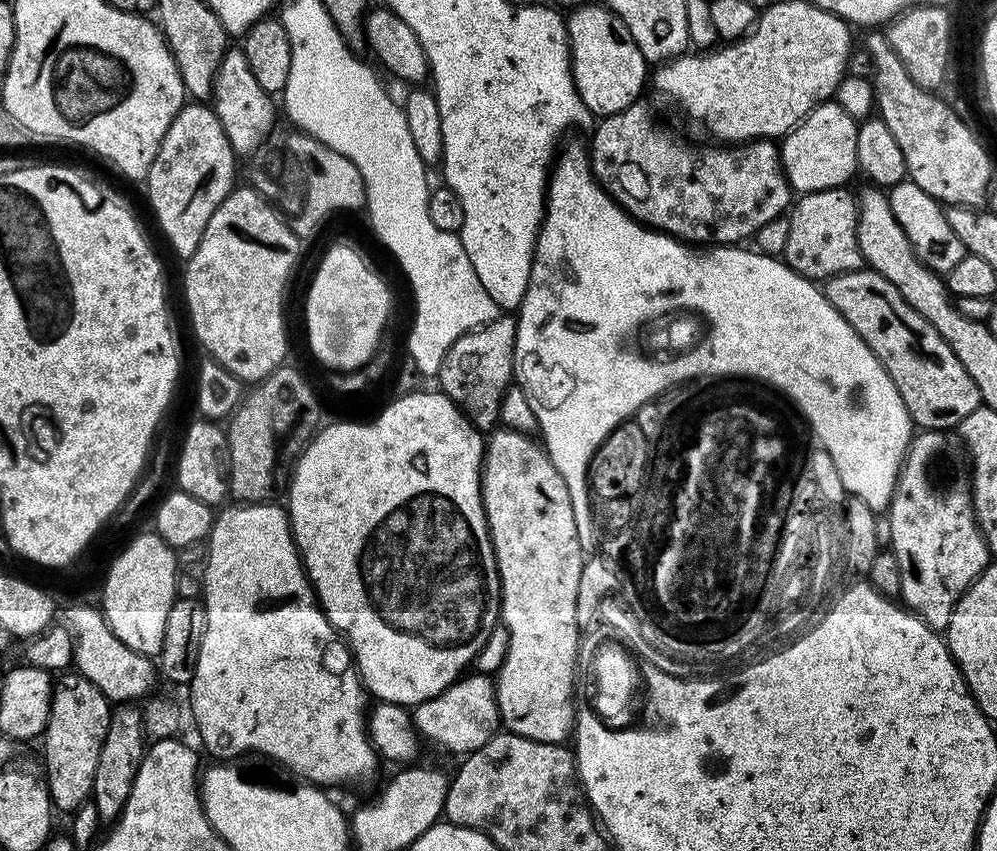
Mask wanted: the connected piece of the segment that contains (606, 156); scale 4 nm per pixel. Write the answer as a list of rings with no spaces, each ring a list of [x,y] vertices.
[[[637,102],[621,112],[610,112],[603,117],[604,120],[592,132],[592,144],[590,143],[590,159],[592,162],[592,174],[604,188],[604,191],[624,209],[628,215],[639,220],[641,224],[666,232],[675,236],[677,240],[683,240],[685,244],[693,246],[736,246],[741,242],[748,242],[755,237],[766,222],[774,222],[781,219],[789,211],[794,200],[794,189],[784,175],[784,167],[780,165],[780,149],[771,139],[750,140],[736,142],[731,146],[718,146],[722,148],[699,148],[696,144],[687,144],[680,136],[667,132],[664,128],[652,124],[652,116],[643,108],[643,103]]]

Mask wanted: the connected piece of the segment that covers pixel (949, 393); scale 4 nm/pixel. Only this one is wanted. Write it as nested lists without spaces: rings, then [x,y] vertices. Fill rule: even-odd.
[[[871,270],[843,272],[823,281],[824,297],[850,322],[850,326],[870,346],[870,350],[884,363],[913,425],[920,430],[952,430],[976,408],[981,407],[978,386],[966,374],[962,362],[918,310],[914,310],[894,290],[882,274]]]

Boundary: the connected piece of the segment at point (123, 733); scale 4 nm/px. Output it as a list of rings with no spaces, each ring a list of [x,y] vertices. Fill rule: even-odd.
[[[128,702],[117,705],[113,709],[110,726],[103,740],[90,797],[98,808],[101,823],[112,824],[119,819],[129,800],[130,790],[133,788],[134,778],[145,751],[143,711],[137,705]]]

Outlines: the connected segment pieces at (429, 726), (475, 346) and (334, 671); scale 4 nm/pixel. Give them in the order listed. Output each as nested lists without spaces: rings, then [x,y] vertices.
[[[473,674],[451,684],[445,692],[415,705],[413,725],[425,741],[437,744],[448,752],[467,754],[486,746],[501,727],[500,711],[496,705],[496,686],[491,675]]]
[[[516,318],[499,319],[473,329],[447,351],[436,380],[445,396],[459,404],[461,411],[481,432],[495,429],[500,417],[501,398],[511,385],[515,373]]]
[[[261,502],[259,504],[241,503],[236,508],[225,507],[224,513],[217,515],[212,522],[212,530],[206,539],[206,559],[202,564],[202,603],[206,610],[206,634],[202,638],[202,646],[198,654],[198,666],[194,670],[194,678],[190,685],[192,691],[192,716],[196,719],[196,728],[200,731],[200,740],[209,748],[210,751],[224,762],[235,761],[235,756],[240,756],[243,752],[261,752],[264,756],[269,756],[272,760],[285,760],[294,771],[300,775],[299,779],[304,782],[311,782],[317,786],[329,786],[328,784],[356,784],[359,780],[368,780],[376,772],[376,760],[378,761],[378,753],[372,746],[371,740],[368,739],[368,722],[366,719],[366,708],[364,712],[364,696],[366,697],[366,689],[360,679],[360,673],[357,672],[352,655],[351,648],[342,639],[341,633],[337,632],[335,626],[328,621],[328,616],[324,609],[320,607],[316,599],[316,591],[313,590],[311,582],[308,580],[308,574],[304,571],[304,561],[300,558],[300,551],[296,548],[296,539],[292,536],[292,524],[288,520],[287,511],[283,507],[280,508],[276,502]]]

